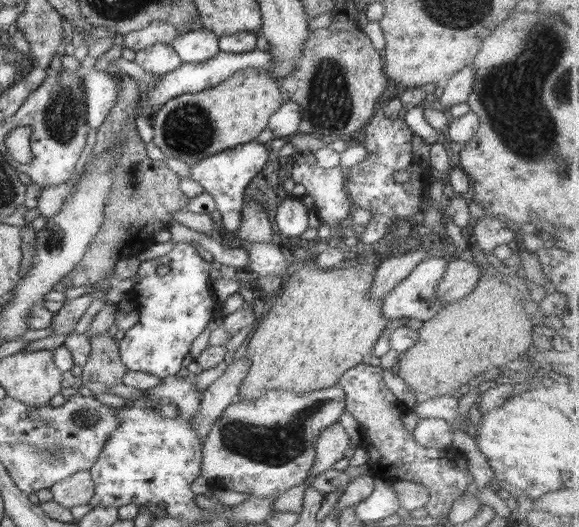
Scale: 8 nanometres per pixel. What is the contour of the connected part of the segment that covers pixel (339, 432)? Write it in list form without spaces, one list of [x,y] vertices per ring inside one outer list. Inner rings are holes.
[[[340,422],[324,429],[314,445],[316,459],[308,478],[311,484],[315,483],[318,475],[332,470],[332,464],[346,457],[345,452],[352,448],[350,437],[344,433]]]

